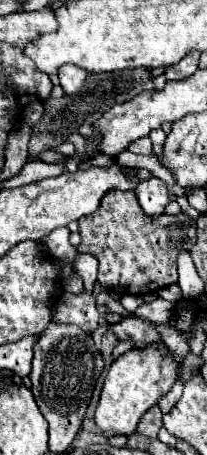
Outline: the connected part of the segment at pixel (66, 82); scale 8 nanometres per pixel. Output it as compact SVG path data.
M62 66L58 78L64 94L76 94L86 80L86 70L78 70L78 66Z

